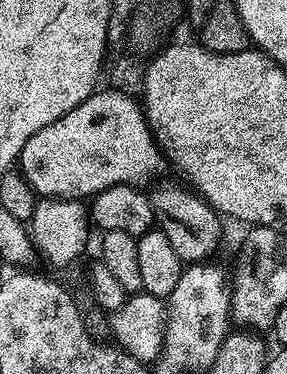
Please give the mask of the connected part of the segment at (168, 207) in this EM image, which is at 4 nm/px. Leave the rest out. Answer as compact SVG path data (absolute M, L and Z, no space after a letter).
M163 183L160 187L154 187L155 186L152 186L150 188L152 191L149 191L149 198L151 201L151 218L154 226L165 233L165 237L168 238L169 245L171 245L173 250L176 251L180 262L188 265L208 260L212 256L210 254L216 249L219 241L221 222L223 222L219 213L214 207L209 206L207 201L203 199L201 195L186 186L183 186L183 188L177 185Z

